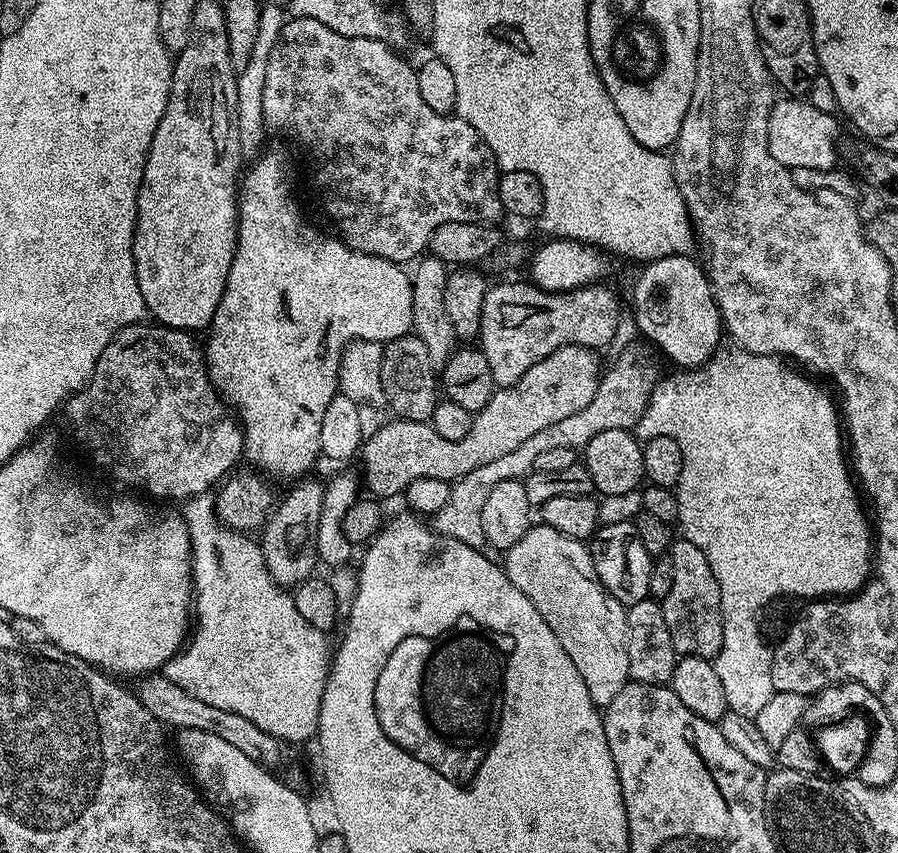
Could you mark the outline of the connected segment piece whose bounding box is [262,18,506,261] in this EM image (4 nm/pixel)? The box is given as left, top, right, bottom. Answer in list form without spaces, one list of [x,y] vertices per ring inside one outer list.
[[[312,18],[289,19],[281,30],[280,37],[277,38],[276,45],[269,56],[269,65],[266,66],[262,110],[265,125],[271,131],[273,128],[276,132],[289,132],[304,147],[304,152],[312,163],[312,172],[316,175],[316,184],[320,187],[320,200],[324,203],[324,212],[336,223],[335,231],[340,239],[362,254],[399,261],[400,256],[419,257],[427,249],[428,240],[436,233],[438,226],[446,222],[474,222],[496,226],[501,223],[500,219],[505,219],[506,213],[502,206],[502,198],[498,194],[502,172],[496,163],[495,156],[492,155],[490,146],[482,142],[478,130],[474,130],[474,126],[470,126],[470,122],[466,122],[461,116],[438,114],[438,110],[430,110],[430,106],[422,102],[422,93],[418,90],[416,68],[408,65],[390,47],[392,46],[382,40],[338,34],[337,31]]]

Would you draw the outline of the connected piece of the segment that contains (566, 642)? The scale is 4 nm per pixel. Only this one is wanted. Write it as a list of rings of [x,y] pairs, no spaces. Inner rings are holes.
[[[542,522],[533,523],[526,534],[522,534],[519,542],[507,549],[502,567],[507,572],[510,582],[534,602],[538,614],[546,618],[546,626],[558,634],[558,642],[562,642],[562,650],[570,654],[570,662],[578,666],[578,674],[582,674],[582,682],[586,682],[586,690],[590,690],[590,698],[596,707],[603,710],[618,695],[618,690],[626,686],[630,679],[630,654],[628,653],[628,613],[625,605],[618,602],[604,588],[604,583],[594,575],[592,549],[583,540],[575,540],[554,526],[546,526]]]

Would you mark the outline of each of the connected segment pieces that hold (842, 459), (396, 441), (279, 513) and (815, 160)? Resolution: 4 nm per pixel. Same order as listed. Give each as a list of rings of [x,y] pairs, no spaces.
[[[724,346],[717,351],[716,355],[708,361],[707,364],[695,369],[695,370],[680,370],[675,374],[677,376],[668,376],[665,380],[661,379],[657,383],[656,388],[652,391],[652,396],[648,399],[648,405],[644,411],[644,416],[641,418],[644,421],[644,428],[660,428],[660,436],[663,432],[668,432],[666,438],[674,438],[674,442],[678,442],[678,446],[682,446],[682,478],[675,486],[675,494],[678,498],[678,518],[676,519],[676,524],[678,525],[678,532],[681,537],[690,542],[694,542],[694,545],[705,552],[706,558],[709,559],[710,568],[714,572],[714,577],[717,578],[718,586],[721,588],[721,614],[724,618],[724,632],[725,638],[722,642],[722,648],[715,656],[714,663],[716,669],[718,670],[718,678],[722,678],[722,687],[726,689],[726,702],[728,703],[728,711],[734,714],[742,714],[743,716],[755,717],[758,714],[758,710],[762,710],[762,706],[766,706],[766,702],[770,702],[772,693],[774,691],[772,687],[772,677],[774,675],[774,669],[772,666],[772,652],[770,648],[764,645],[764,640],[760,637],[762,634],[762,624],[752,624],[752,612],[756,612],[756,608],[767,609],[772,602],[772,592],[788,592],[792,597],[799,598],[803,592],[816,592],[821,598],[844,598],[849,594],[855,594],[864,587],[865,584],[869,583],[870,575],[868,576],[868,571],[871,573],[874,568],[874,536],[870,531],[870,524],[864,521],[864,512],[860,509],[860,500],[862,504],[862,496],[858,491],[857,481],[854,479],[853,473],[850,471],[850,460],[846,455],[846,436],[842,431],[842,417],[838,411],[838,404],[835,399],[830,395],[829,389],[827,387],[819,388],[815,384],[817,381],[815,379],[809,378],[803,371],[797,370],[795,367],[787,368],[785,361],[783,359],[777,358],[775,356],[763,356],[762,354],[754,354],[753,352],[747,352],[744,348],[737,348],[735,346]]]
[[[567,344],[542,358],[542,362],[534,362],[518,382],[497,387],[490,402],[473,415],[470,434],[458,442],[440,437],[431,423],[389,419],[389,424],[382,425],[373,436],[371,433],[362,445],[358,460],[364,463],[363,487],[376,498],[399,497],[418,478],[455,482],[470,470],[512,453],[538,430],[546,430],[546,426],[554,426],[554,422],[562,422],[562,418],[570,418],[570,414],[578,414],[578,410],[594,402],[602,375],[600,355],[595,348]]]
[[[300,478],[291,485],[284,496],[284,501],[275,505],[258,536],[262,558],[266,570],[276,585],[288,590],[313,575],[318,568],[316,543],[318,542],[318,518],[322,518],[324,484],[313,478]]]
[[[780,98],[770,110],[768,145],[770,154],[789,170],[809,168],[812,172],[831,172],[836,164],[836,139],[840,136],[841,121],[830,113],[816,110],[804,98]]]

